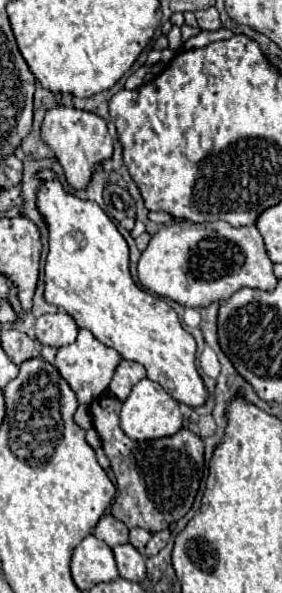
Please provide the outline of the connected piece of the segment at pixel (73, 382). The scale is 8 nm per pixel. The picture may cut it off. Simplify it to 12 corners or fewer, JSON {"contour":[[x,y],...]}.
{"contour":[[90,330],[54,366],[80,404],[106,392],[122,356]]}

